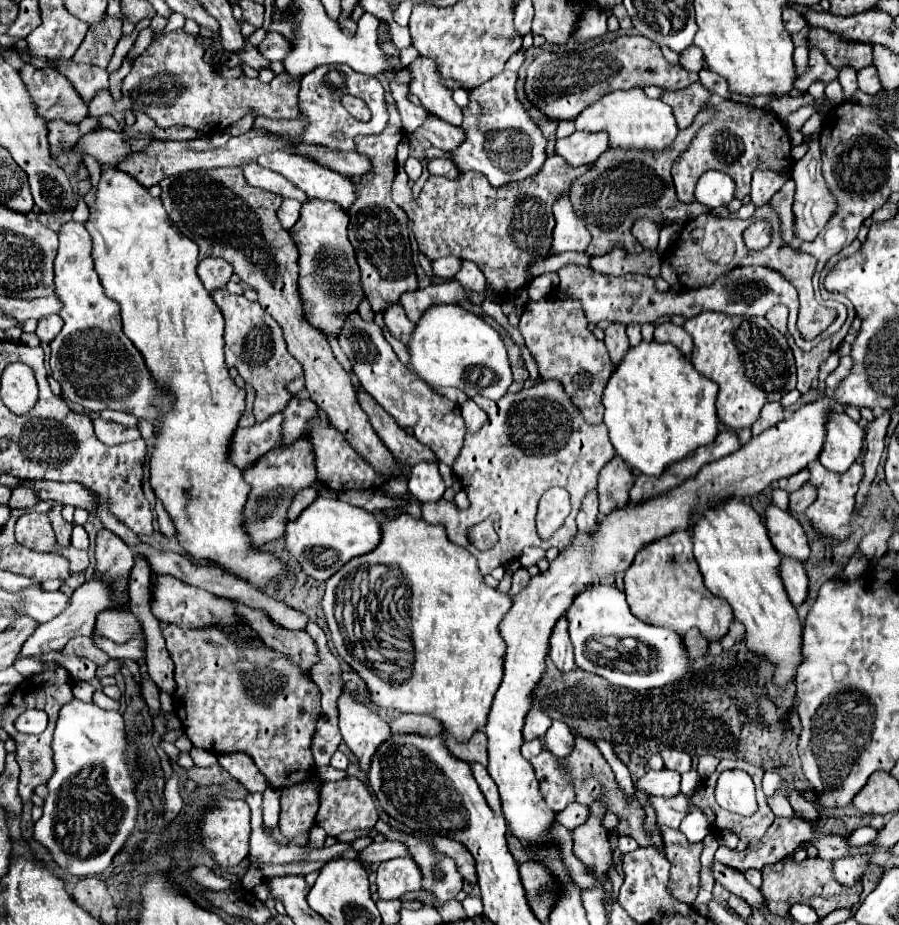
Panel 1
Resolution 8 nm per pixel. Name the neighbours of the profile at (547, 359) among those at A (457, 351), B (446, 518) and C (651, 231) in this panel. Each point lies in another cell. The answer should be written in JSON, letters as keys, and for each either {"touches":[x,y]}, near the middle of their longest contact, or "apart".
{"A":"apart","B":{"touches":[572,401]},"C":"apart"}

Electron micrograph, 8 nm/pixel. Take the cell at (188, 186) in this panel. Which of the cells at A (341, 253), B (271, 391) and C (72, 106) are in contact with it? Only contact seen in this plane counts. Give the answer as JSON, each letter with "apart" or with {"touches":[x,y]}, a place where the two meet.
{"A":{"touches":[299,289]},"B":{"touches":[283,336]},"C":"apart"}

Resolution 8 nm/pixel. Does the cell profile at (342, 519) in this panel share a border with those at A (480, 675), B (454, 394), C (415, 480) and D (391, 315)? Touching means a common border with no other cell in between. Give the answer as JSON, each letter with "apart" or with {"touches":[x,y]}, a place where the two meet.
{"A":{"touches":[361,555]},"B":"apart","C":"apart","D":"apart"}

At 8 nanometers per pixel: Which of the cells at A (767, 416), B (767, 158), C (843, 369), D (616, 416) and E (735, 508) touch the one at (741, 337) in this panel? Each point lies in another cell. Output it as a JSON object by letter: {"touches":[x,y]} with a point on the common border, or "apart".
{"A":{"touches":[762,408]},"B":"apart","C":"apart","D":{"touches":[712,381]},"E":"apart"}

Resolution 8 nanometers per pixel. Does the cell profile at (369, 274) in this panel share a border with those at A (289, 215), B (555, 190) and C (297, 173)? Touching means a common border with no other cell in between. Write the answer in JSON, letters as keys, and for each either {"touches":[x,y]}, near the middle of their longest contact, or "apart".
{"A":"apart","B":{"touches":[396,202]},"C":{"touches":[356,196]}}

